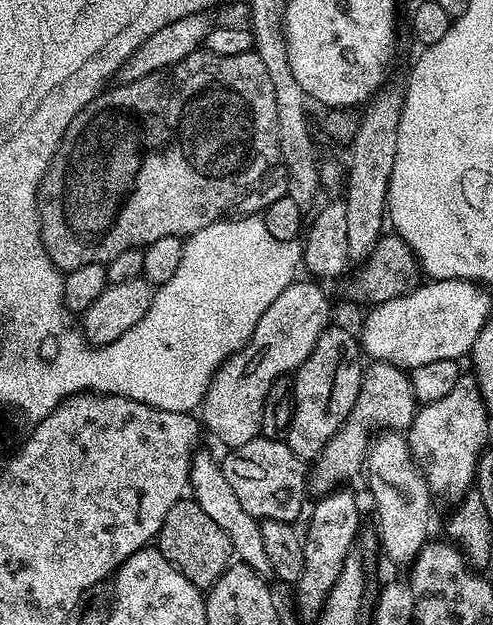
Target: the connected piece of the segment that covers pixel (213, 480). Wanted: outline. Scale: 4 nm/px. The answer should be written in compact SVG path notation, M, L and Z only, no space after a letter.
M205 448L199 449L190 462L189 489L192 491L192 501L200 504L200 508L204 508L204 513L212 516L212 520L216 520L219 528L224 528L230 541L230 549L236 555L237 561L244 562L260 577L269 579L271 573L268 551L264 548L264 540L260 537L262 523L259 519L248 516L248 512L244 512L240 499L236 497L236 492L232 492L232 487L224 476L219 459L217 457L214 459Z

